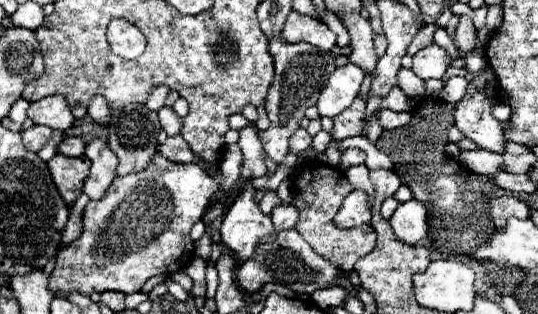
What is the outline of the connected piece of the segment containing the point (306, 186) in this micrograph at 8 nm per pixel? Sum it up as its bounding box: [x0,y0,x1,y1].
[292,161,376,273]

